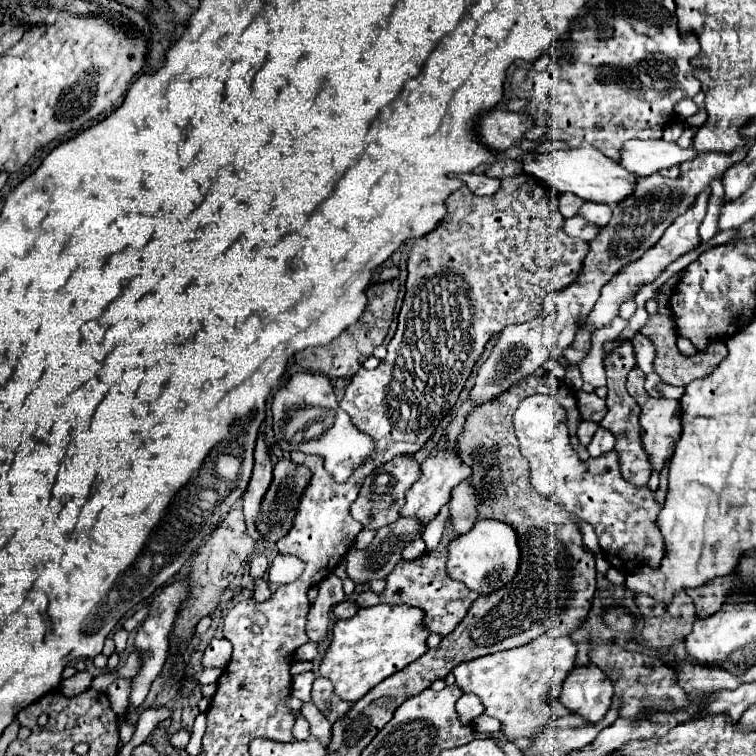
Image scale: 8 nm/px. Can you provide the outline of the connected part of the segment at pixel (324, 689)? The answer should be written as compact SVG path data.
M315 678L311 698L313 698L315 706L327 716L329 722L335 722L343 714L347 714L347 710L351 708L349 702L343 702L341 698L337 698L333 694L333 684L327 678Z

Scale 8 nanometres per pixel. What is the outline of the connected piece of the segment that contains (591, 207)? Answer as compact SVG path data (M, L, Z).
M585 202L583 208L579 210L579 214L581 214L587 222L591 222L591 224L595 224L595 226L599 226L599 228L607 226L607 222L611 220L611 208L605 206L605 204Z

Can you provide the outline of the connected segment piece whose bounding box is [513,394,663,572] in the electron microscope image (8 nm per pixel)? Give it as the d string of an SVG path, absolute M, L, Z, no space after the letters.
M545 394L525 398L513 416L515 434L521 444L521 454L531 464L531 484L557 506L573 512L577 518L589 522L595 528L599 546L607 562L625 572L649 562L657 568L663 558L663 538L657 530L657 514L661 504L655 500L655 492L649 486L633 486L621 478L617 452L601 454L589 460L577 460L567 434L567 410Z

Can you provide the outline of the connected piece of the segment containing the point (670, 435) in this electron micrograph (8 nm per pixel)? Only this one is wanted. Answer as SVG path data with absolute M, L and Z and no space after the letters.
M635 366L627 376L627 392L637 400L641 406L641 428L643 428L643 446L651 458L651 464L655 470L661 470L665 460L673 456L673 446L677 438L681 436L681 420L679 420L679 400L663 400L663 398L651 398L647 390L643 388L645 374Z

